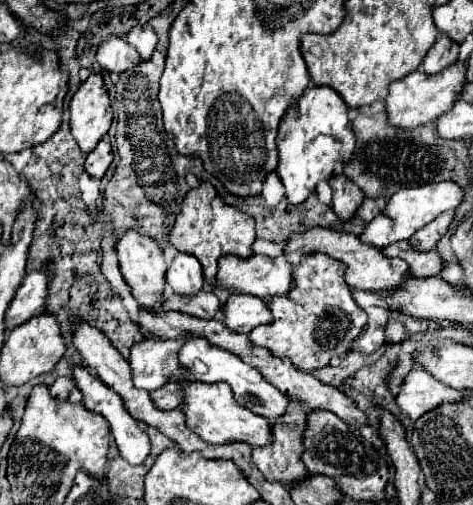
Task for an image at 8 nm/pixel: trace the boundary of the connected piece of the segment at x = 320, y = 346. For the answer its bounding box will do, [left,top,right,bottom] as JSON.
[249,253,367,371]

